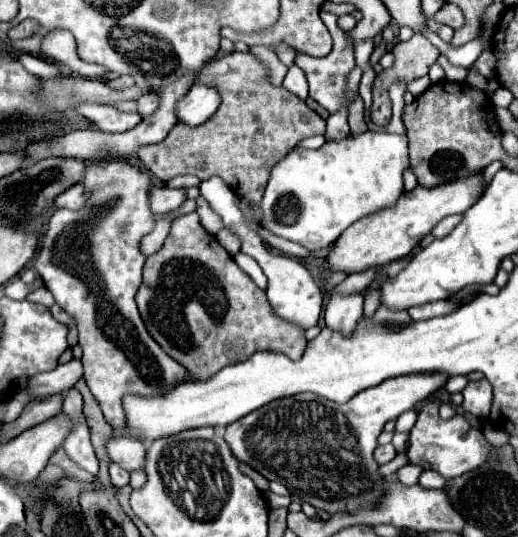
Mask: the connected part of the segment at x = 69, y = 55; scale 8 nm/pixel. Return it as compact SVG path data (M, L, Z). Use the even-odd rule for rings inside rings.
M52 30L52 34L48 34L44 38L42 52L63 66L64 69L60 70L64 75L73 73L84 76L84 78L100 78L100 76L108 74L108 68L104 68L104 66L80 62L80 58L76 54L75 38L68 30Z

